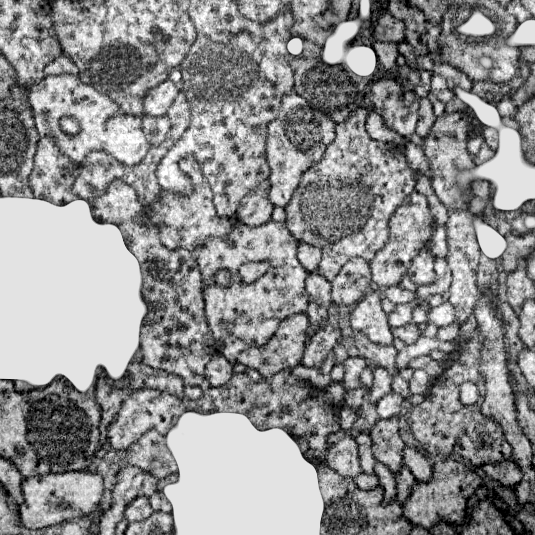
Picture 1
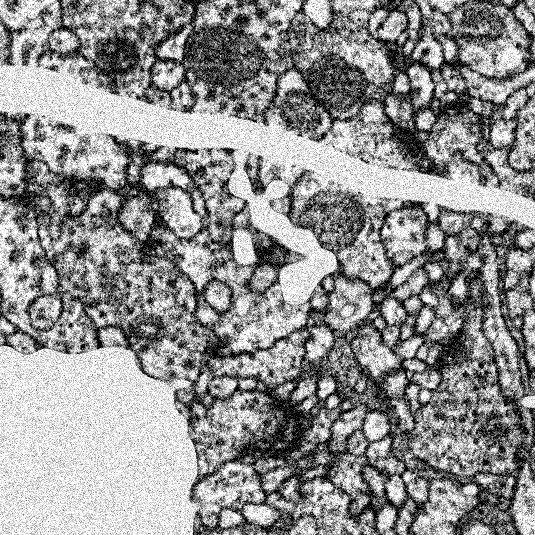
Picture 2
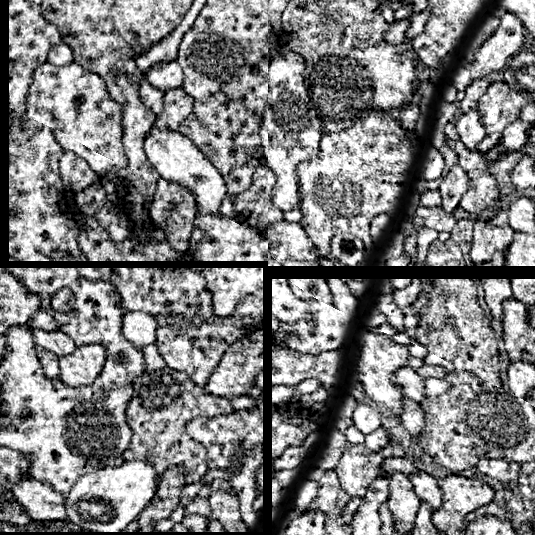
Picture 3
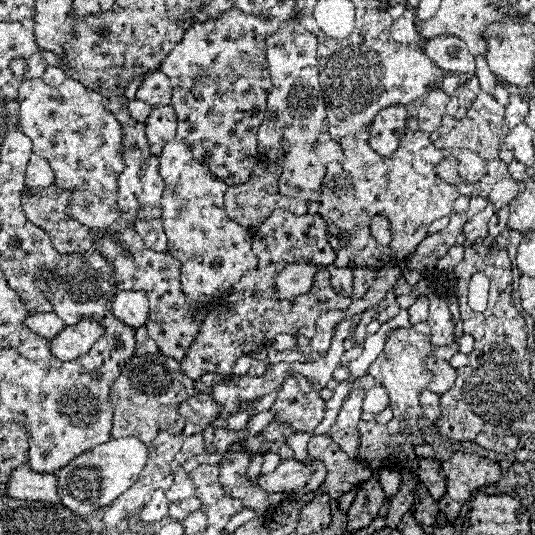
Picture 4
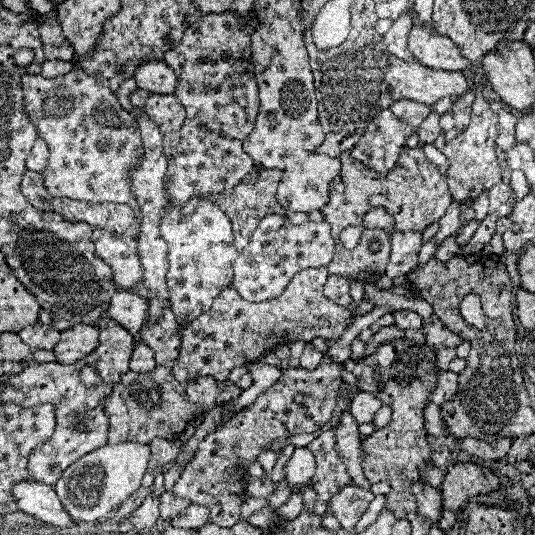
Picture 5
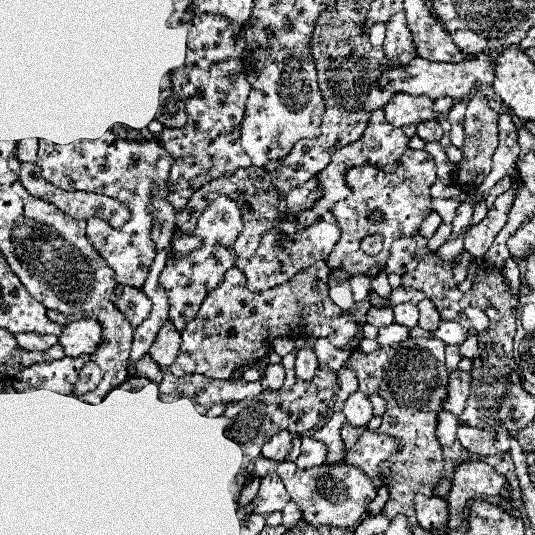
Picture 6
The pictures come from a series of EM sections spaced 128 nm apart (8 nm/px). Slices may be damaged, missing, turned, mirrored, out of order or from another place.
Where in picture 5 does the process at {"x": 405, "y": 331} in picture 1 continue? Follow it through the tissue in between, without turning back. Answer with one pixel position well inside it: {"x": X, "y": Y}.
{"x": 405, "y": 319}

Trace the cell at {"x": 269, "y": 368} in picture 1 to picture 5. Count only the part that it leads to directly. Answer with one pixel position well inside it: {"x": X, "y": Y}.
{"x": 233, "y": 333}

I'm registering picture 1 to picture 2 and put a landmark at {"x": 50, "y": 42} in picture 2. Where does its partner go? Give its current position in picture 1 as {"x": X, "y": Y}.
{"x": 45, "y": 67}

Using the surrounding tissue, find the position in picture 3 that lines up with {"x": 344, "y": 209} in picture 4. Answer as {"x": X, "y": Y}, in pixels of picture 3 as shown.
{"x": 343, "y": 219}

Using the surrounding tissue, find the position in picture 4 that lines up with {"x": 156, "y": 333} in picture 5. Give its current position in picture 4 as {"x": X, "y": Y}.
{"x": 163, "y": 323}

